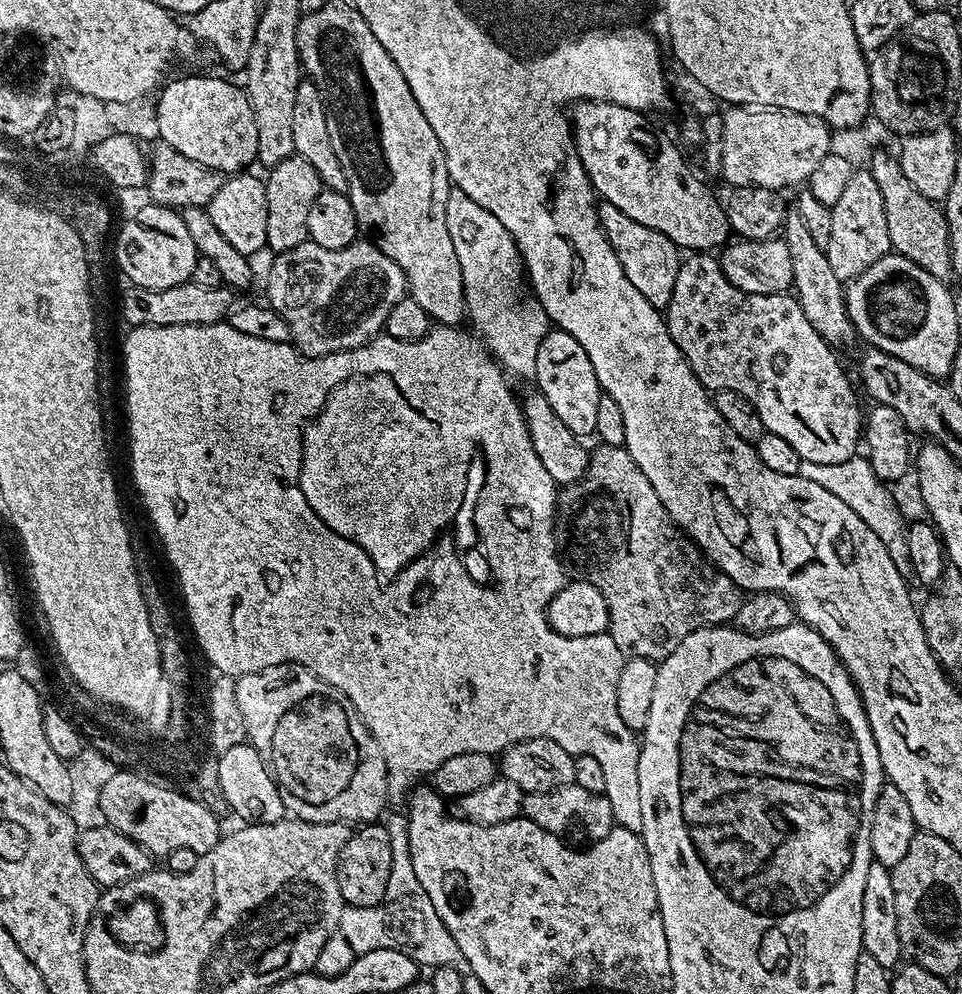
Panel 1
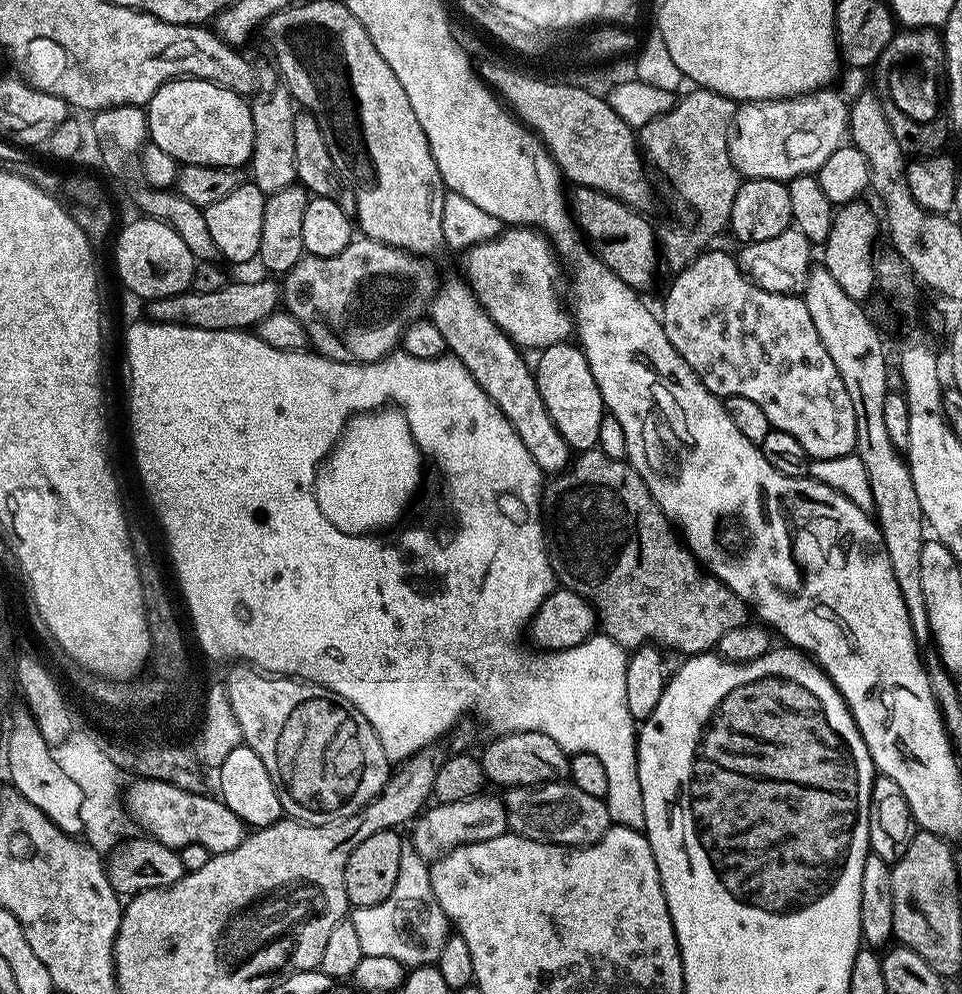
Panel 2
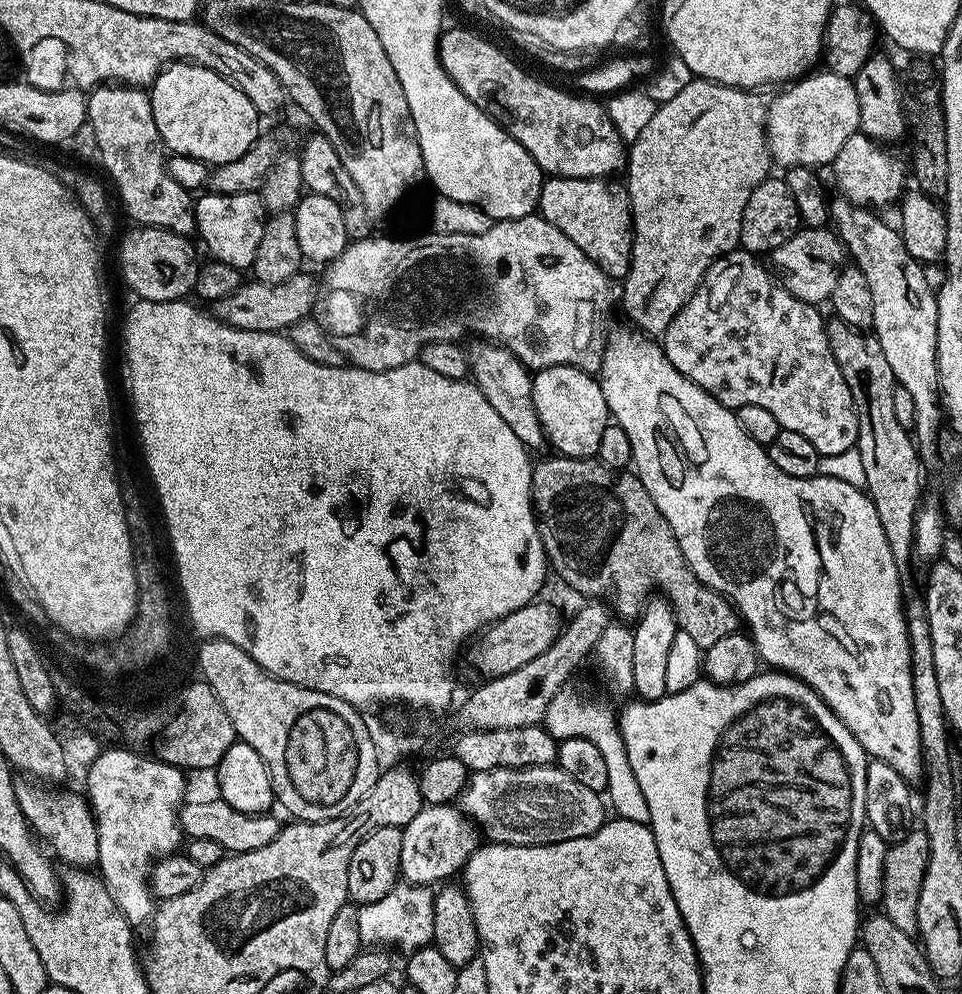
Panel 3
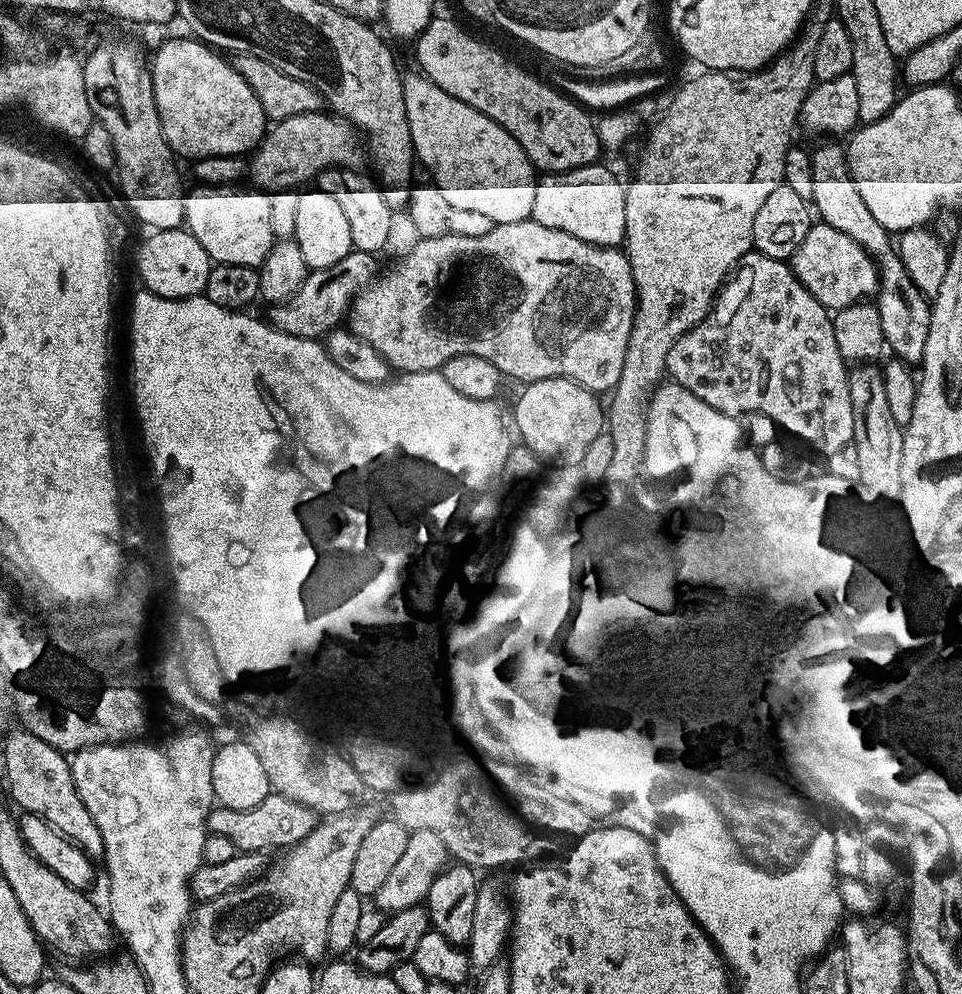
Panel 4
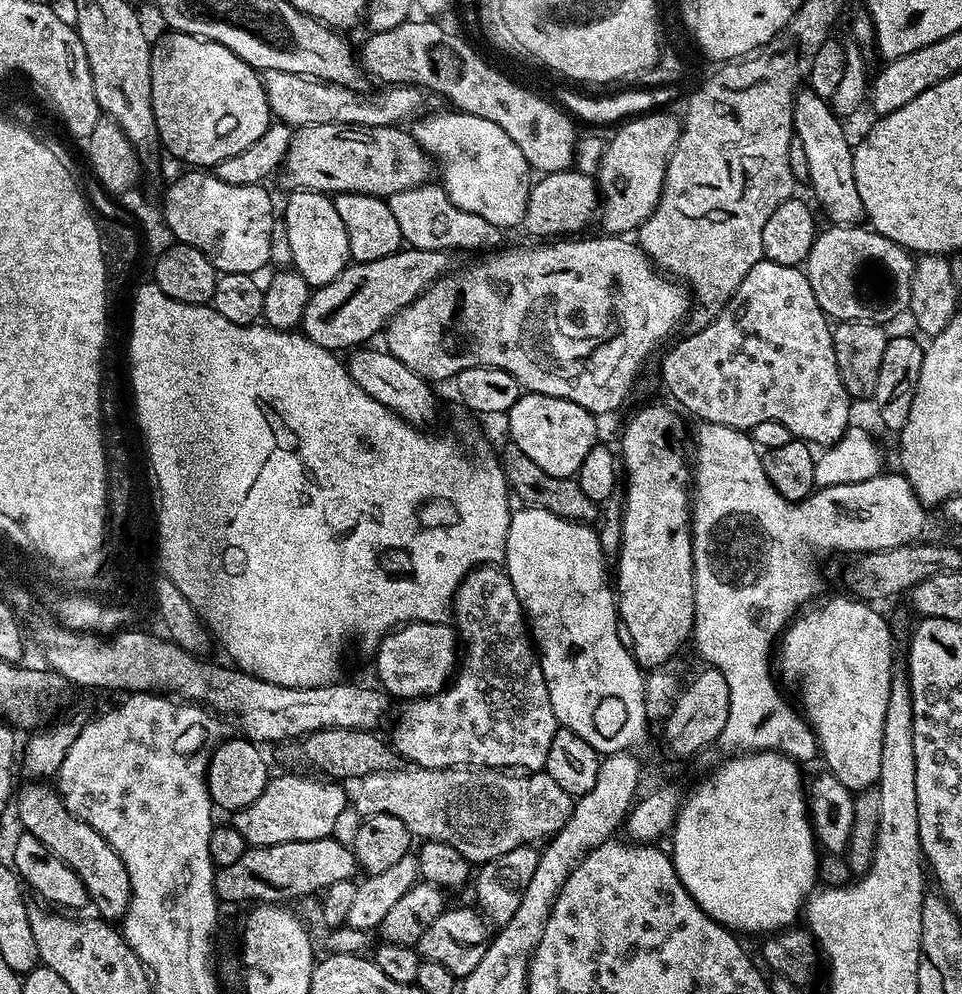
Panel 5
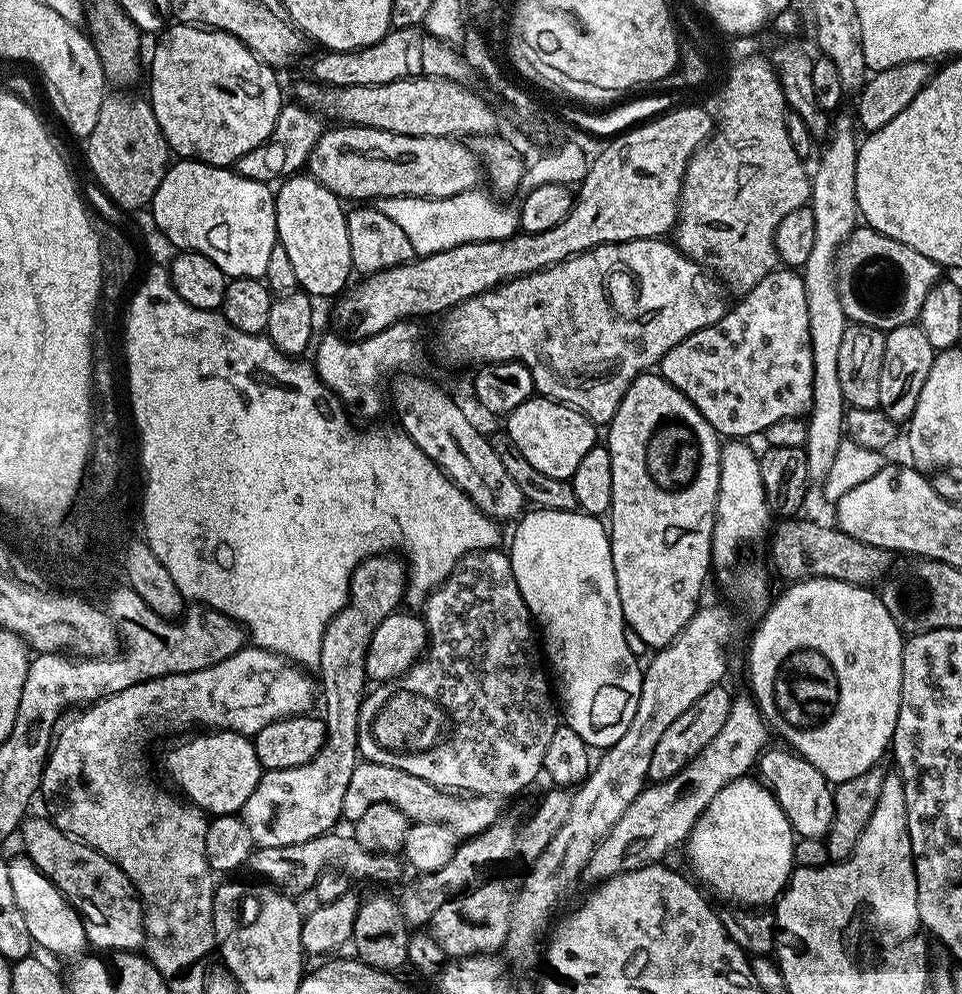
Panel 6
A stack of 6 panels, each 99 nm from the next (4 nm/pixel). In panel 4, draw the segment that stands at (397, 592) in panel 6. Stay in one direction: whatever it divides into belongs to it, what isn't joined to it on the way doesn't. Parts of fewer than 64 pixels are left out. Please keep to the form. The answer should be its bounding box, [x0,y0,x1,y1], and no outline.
[206,794,317,854]

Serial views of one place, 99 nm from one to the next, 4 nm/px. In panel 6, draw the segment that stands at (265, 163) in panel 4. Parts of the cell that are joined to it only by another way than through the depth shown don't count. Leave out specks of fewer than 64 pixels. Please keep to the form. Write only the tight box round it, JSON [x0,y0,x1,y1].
[306,126,482,202]

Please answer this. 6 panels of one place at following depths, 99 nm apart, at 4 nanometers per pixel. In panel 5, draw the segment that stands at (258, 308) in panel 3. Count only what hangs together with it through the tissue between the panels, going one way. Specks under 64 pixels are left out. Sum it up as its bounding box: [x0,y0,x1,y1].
[300,246,454,354]

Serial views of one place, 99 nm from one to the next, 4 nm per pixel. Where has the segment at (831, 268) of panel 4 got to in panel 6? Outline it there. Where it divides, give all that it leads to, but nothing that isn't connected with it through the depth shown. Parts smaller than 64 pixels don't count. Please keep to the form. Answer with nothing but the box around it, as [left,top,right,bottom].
[836,226,942,333]

